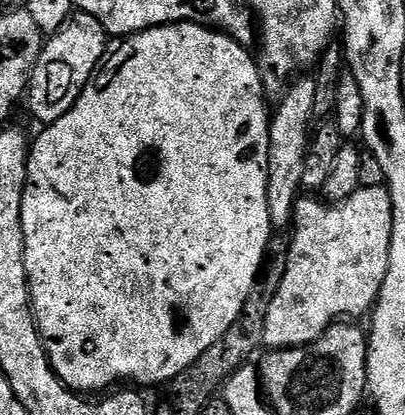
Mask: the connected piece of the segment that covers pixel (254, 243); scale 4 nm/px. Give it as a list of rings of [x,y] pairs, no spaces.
[[[184,21],[182,25],[164,25],[148,29],[142,33],[133,33],[130,37],[119,37],[110,40],[105,47],[105,54],[98,65],[93,78],[87,83],[87,87],[79,95],[77,102],[59,119],[54,125],[44,126],[38,135],[37,141],[32,142],[29,151],[29,164],[27,165],[27,175],[25,176],[25,190],[23,191],[23,207],[21,208],[21,222],[23,223],[23,235],[25,236],[25,270],[29,280],[29,303],[33,307],[33,322],[37,324],[37,334],[41,336],[41,342],[45,348],[45,353],[49,357],[49,366],[55,371],[55,375],[69,389],[82,395],[97,395],[102,391],[112,390],[122,383],[132,383],[134,386],[141,385],[161,385],[172,382],[173,378],[178,377],[243,311],[247,303],[247,295],[251,295],[251,287],[255,287],[257,278],[261,276],[261,264],[265,258],[265,248],[269,238],[274,236],[275,230],[271,223],[271,211],[267,209],[267,179],[269,178],[269,123],[271,120],[270,106],[265,106],[265,93],[267,86],[261,80],[261,71],[258,62],[255,60],[248,48],[235,39],[217,32],[216,29],[208,29],[202,25],[192,25]]]

